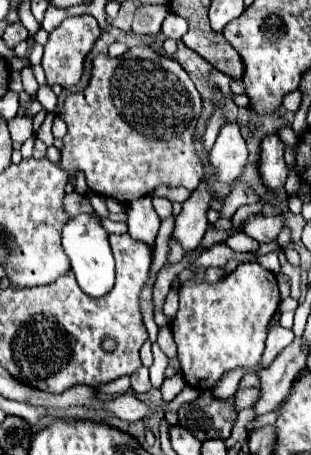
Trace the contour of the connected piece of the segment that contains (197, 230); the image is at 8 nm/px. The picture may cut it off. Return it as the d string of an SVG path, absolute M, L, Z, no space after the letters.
M201 182L199 188L191 192L191 198L187 202L183 202L183 210L175 218L175 228L173 228L171 240L179 242L185 252L195 250L207 230L209 222L207 222L205 212L209 208L211 194L213 192L207 188L207 184Z

